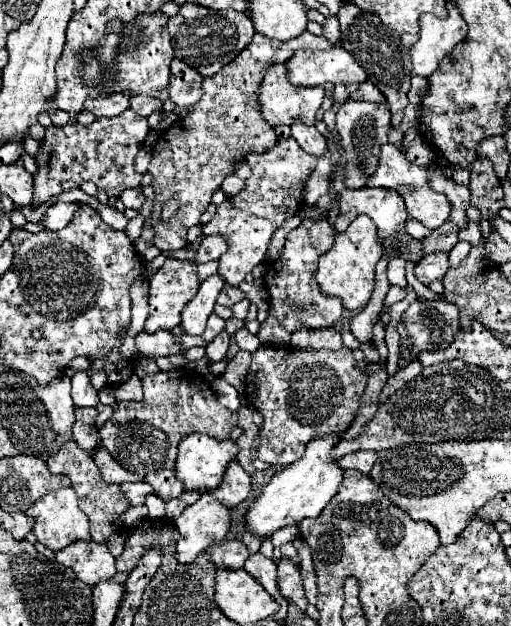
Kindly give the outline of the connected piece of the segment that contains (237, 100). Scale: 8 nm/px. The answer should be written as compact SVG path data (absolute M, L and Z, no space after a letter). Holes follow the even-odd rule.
M305 31L303 35L291 41L273 41L259 33L251 39L251 43L237 55L223 71L203 79L203 97L193 105L191 113L183 119L177 119L167 131L159 133L159 139L153 147L153 157L149 163L149 173L152 175L152 187L158 195L149 217L149 225L155 233L153 245L159 251L175 251L187 245L187 229L201 221L201 213L211 201L215 189L221 187L225 175L233 173L233 159L243 159L247 153L263 153L277 143L277 135L273 127L263 119L257 105L257 89L269 63L285 63L295 49L331 49L331 43L325 35L313 35ZM173 195L179 199L179 211L167 223L159 221L159 211L164 204L164 198Z

